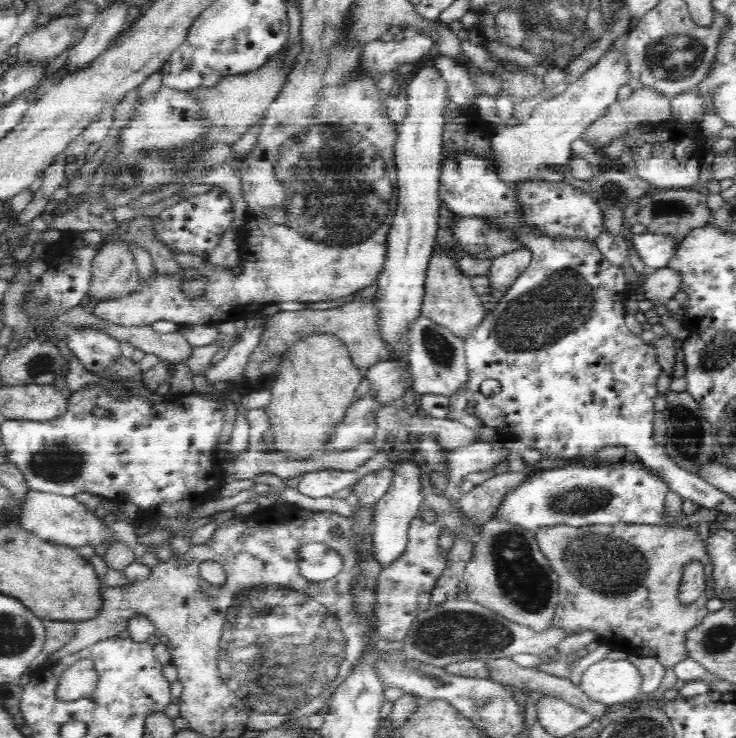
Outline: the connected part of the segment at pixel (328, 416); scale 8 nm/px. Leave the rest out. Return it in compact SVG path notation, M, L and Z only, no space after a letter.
M329 332L304 335L290 345L290 350L283 353L281 361L282 370L273 375L271 401L264 408L274 436L275 451L290 460L308 460L316 452L323 452L322 449L326 448L326 442L334 434L334 429L344 420L354 394L365 378L365 369L354 365L349 347L337 335Z

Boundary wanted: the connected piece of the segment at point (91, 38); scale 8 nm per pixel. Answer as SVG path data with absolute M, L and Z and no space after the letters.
M128 3L114 4L105 11L96 14L96 20L86 29L84 38L70 47L66 62L69 72L78 72L88 68L98 54L102 54L110 46L111 39L117 39L122 34L124 24L128 22Z

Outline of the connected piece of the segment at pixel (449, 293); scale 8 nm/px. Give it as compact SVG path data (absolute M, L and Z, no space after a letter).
M435 247L426 270L421 314L463 339L481 325L489 314L489 310L484 308L480 301L480 295L471 285L471 277L457 268L457 258L452 255L452 250Z

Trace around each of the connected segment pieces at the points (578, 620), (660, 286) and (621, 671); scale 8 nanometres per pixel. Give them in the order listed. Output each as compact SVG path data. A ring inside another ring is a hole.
M567 523L551 524L549 527L539 527L535 537L537 543L541 548L545 558L549 561L552 571L559 577L559 603L555 606L554 616L551 618L552 629L563 629L566 633L584 633L593 632L595 634L595 640L600 645L605 644L612 651L626 652L628 655L636 655L642 657L654 657L662 664L662 666L673 667L678 662L682 662L688 657L689 650L686 649L686 633L694 626L698 626L704 618L709 616L706 602L713 598L713 593L709 587L709 580L711 571L714 567L711 566L710 558L707 557L707 548L703 544L702 540L696 536L693 530L684 530L681 526L652 526L652 525L637 525L634 523L614 523L613 525L595 524L573 527ZM693 561L698 561L704 565L704 571L706 571L707 586L705 593L691 603L680 603L678 601L678 590L680 590L680 582L682 582L682 576L686 566Z
M666 266L649 271L642 286L644 298L665 304L681 290L681 281L679 273Z
M601 659L582 673L579 687L606 707L641 697L642 675L628 659Z

